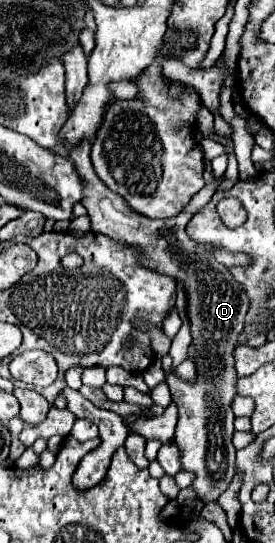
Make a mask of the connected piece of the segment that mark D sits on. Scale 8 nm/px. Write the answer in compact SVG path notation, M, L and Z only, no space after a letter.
M81 139L79 143L73 143L69 147L69 159L75 165L77 175L83 179L83 199L81 205L87 209L91 217L91 229L95 233L103 233L113 237L115 241L123 241L127 245L135 245L143 249L143 263L155 271L173 275L177 283L183 283L189 295L189 319L191 319L191 355L197 357L197 369L199 377L193 385L179 381L175 375L169 375L169 389L171 397L175 399L179 407L179 423L175 429L175 445L179 449L179 461L181 471L191 471L195 475L191 489L197 493L199 501L217 501L219 495L229 487L233 475L235 475L235 447L231 443L233 439L233 411L231 401L235 397L233 383L237 381L235 369L233 369L233 339L241 333L241 327L245 323L245 313L249 309L249 299L245 291L241 291L241 285L233 279L229 279L227 267L205 255L203 251L197 251L195 241L191 241L185 235L187 223L193 219L197 211L201 211L219 183L221 177L215 177L211 185L205 185L189 205L175 217L169 219L147 219L145 215L133 211L121 195L109 191L101 179L97 179L91 159L89 159L91 143L87 139Z

